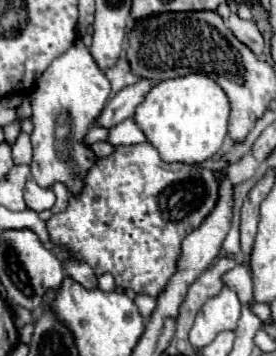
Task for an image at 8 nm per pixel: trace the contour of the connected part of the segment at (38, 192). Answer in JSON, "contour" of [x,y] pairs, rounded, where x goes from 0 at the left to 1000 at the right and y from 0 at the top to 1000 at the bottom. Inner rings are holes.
{"contour":[[[105,503],[91,520],[91,570],[112,593],[141,598],[199,576],[199,542],[185,525],[141,525],[120,503]]]}

